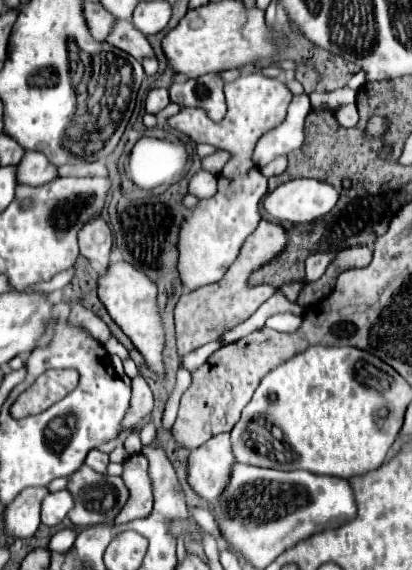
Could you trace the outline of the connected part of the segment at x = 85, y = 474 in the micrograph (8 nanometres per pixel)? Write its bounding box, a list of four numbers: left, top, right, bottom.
[67,465,129,527]

